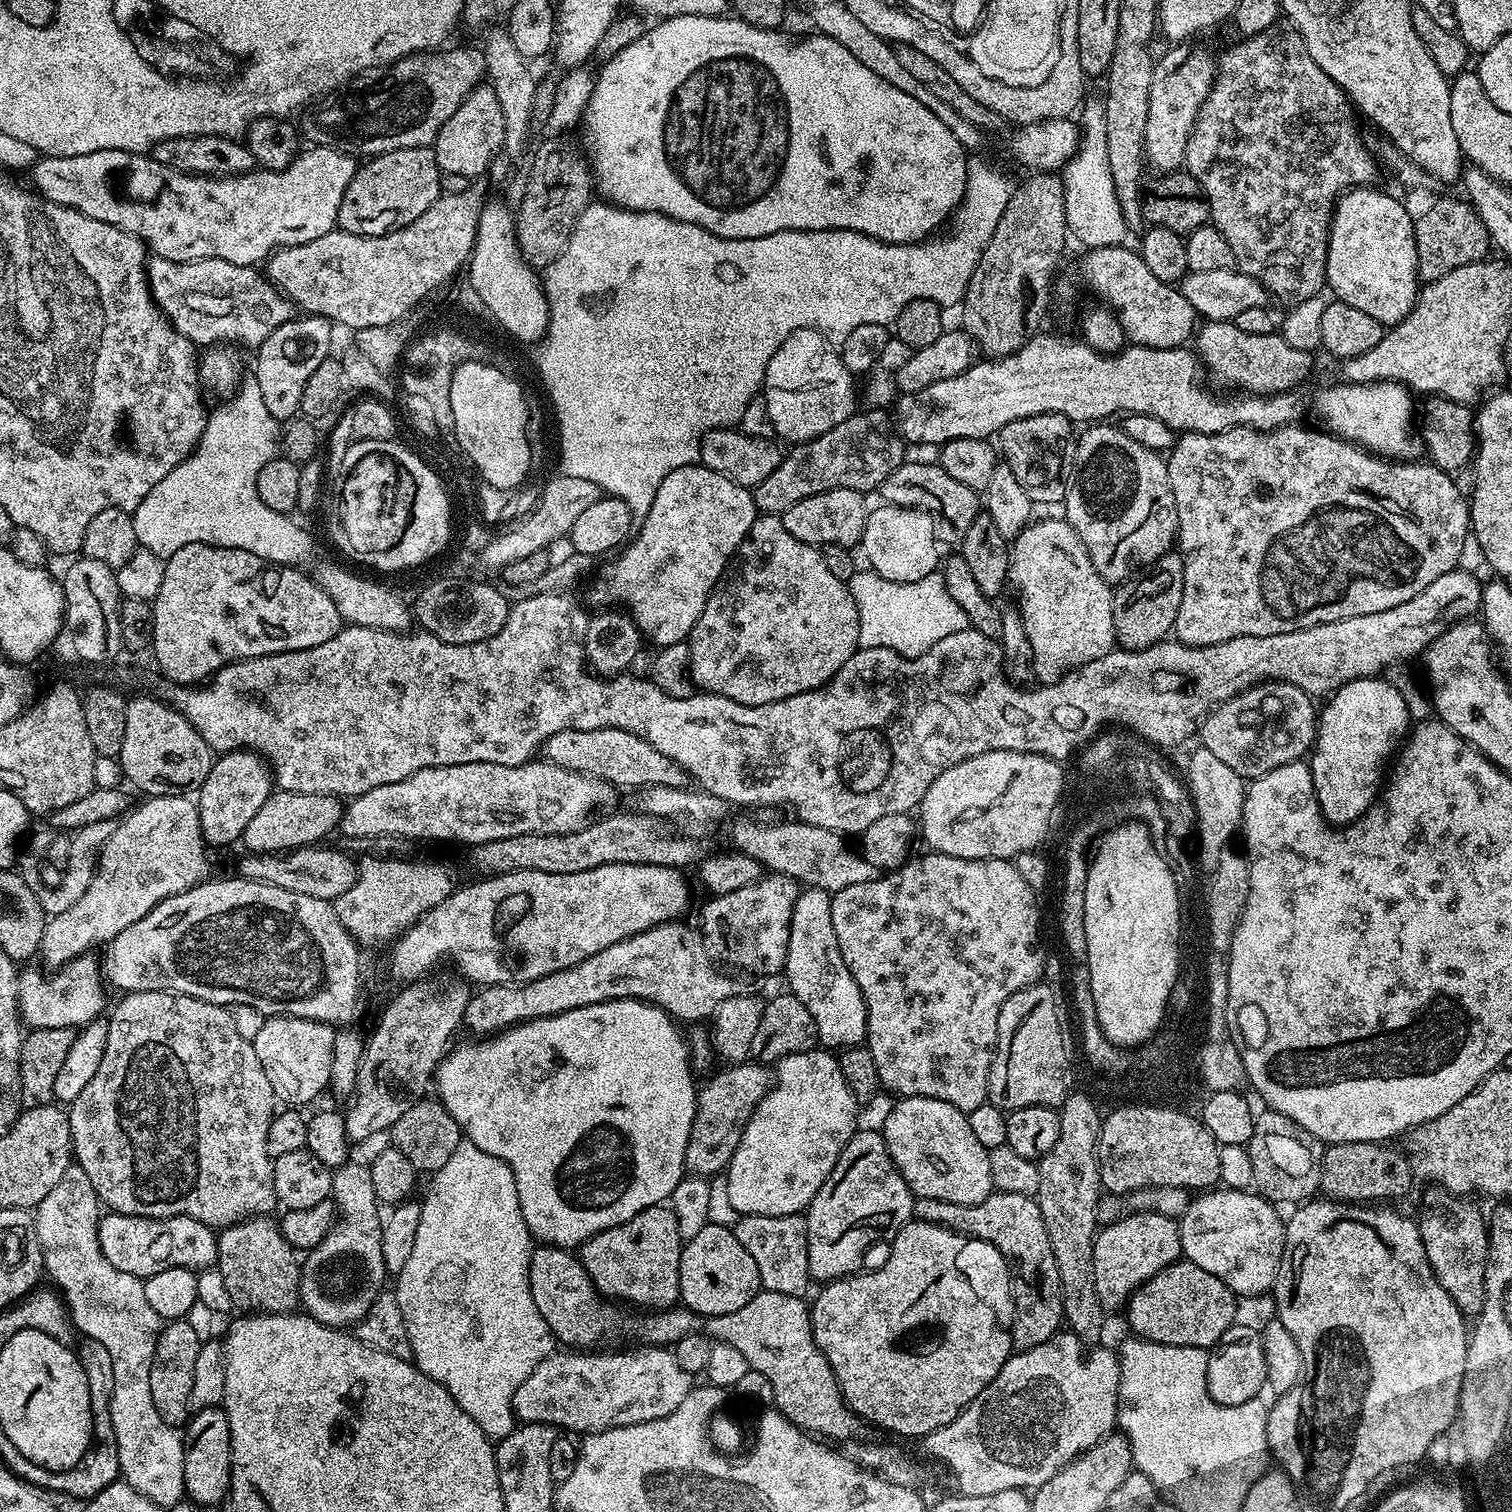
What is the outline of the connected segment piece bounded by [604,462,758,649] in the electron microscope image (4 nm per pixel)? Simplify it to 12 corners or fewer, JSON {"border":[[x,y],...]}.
{"border":[[699,462],[666,474],[604,600],[687,641],[757,515]]}

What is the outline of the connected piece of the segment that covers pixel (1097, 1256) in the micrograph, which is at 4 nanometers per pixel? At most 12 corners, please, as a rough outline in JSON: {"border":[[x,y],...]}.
{"border":[[1129,1211],[1096,1233],[1105,1313],[1181,1259],[1180,1225]]}

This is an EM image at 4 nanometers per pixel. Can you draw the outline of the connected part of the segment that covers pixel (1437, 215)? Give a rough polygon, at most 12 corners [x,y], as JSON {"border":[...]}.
{"border":[[1467,199],[1436,200],[1415,217],[1421,281],[1489,255]]}

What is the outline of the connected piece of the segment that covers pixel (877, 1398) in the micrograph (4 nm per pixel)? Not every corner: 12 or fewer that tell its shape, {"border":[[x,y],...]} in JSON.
{"border":[[913,1218],[829,1280],[812,1337],[896,1436],[954,1422],[1013,1355]]}

